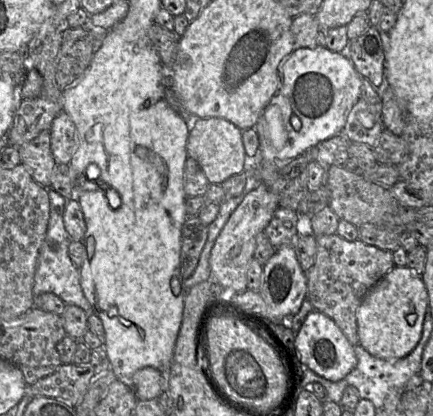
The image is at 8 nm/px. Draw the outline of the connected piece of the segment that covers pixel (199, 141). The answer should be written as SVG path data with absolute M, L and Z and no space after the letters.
M199 118L189 132L187 155L195 160L211 184L221 184L244 170L246 157L242 132L231 122L222 118Z

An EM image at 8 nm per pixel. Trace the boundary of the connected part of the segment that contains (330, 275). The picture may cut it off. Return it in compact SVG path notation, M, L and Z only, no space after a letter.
M337 233L315 237L317 254L314 265L306 271L307 298L314 310L319 311L339 326L352 345L359 345L357 310L368 291L394 267L392 251L369 245L360 239L348 241Z

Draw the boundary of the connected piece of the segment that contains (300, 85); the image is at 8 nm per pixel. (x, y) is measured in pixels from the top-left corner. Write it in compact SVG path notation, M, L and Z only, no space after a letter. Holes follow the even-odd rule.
M317 46L315 48L296 48L290 55L284 57L281 60L281 63L279 64L279 67L278 67L278 76L279 76L279 89L275 93L275 95L273 95L268 105L264 109L262 109L258 122L256 123L254 128L257 131L257 134L259 136L259 148L260 148L261 157L263 158L263 160L291 161L297 158L298 156L302 155L309 148L312 148L320 144L322 141L327 140L333 137L334 135L339 134L342 131L346 123L347 117L350 111L352 110L352 107L360 98L361 79L352 61L346 55L344 55L343 53L333 52L325 46ZM293 115L297 116L302 123L302 126L299 131L296 131L291 125L290 119Z

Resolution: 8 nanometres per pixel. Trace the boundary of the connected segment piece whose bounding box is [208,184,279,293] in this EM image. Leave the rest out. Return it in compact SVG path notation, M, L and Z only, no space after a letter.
M264 184L244 197L214 243L209 257L211 273L208 280L220 284L223 288L232 288L237 293L243 293L248 289L246 272L250 261L254 258L256 236L264 232L278 207L277 196Z

